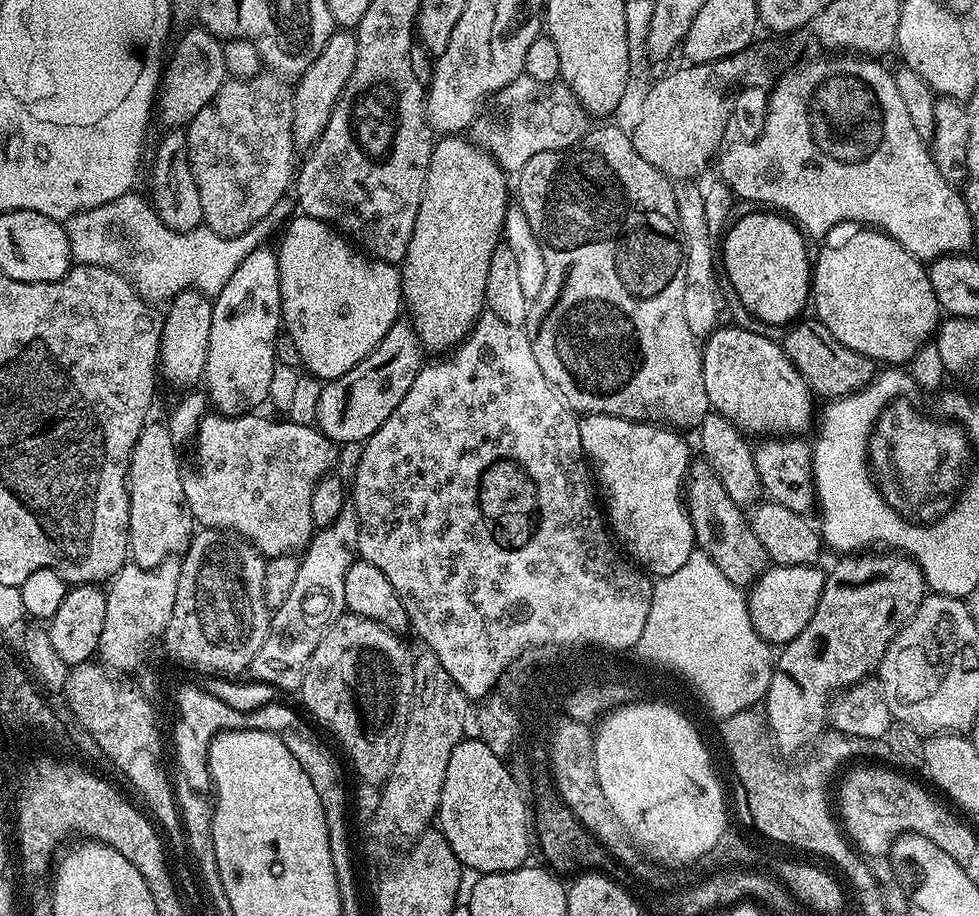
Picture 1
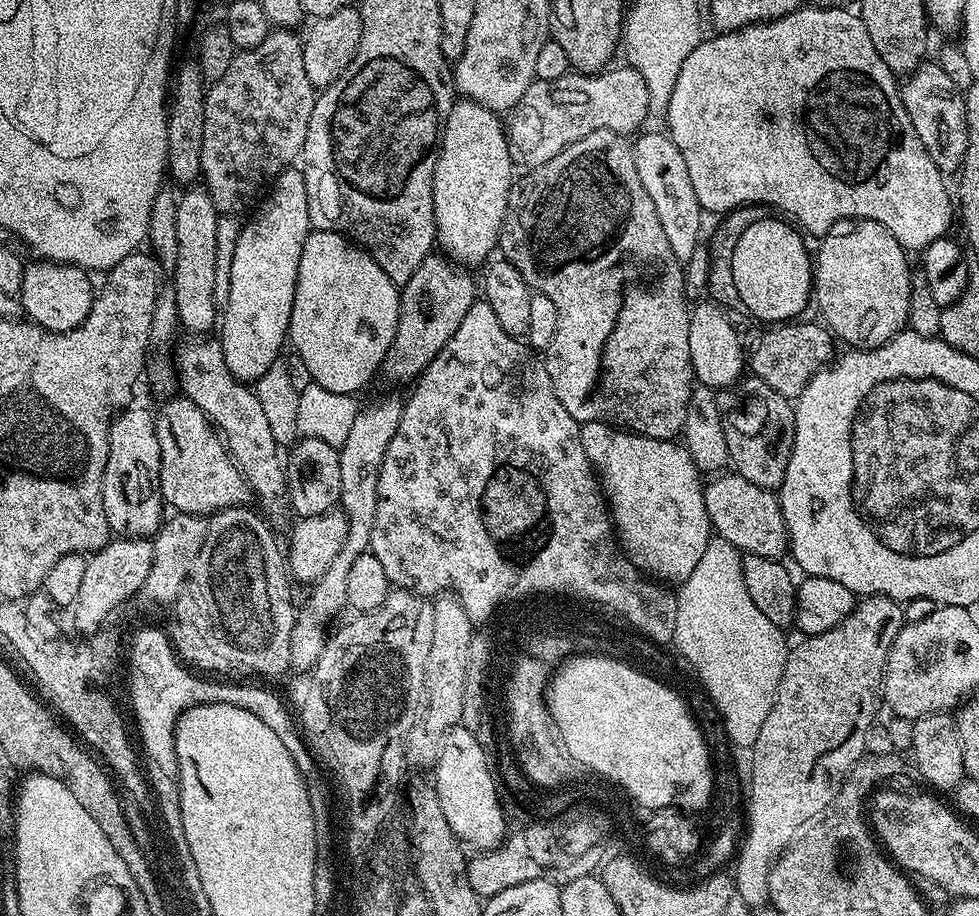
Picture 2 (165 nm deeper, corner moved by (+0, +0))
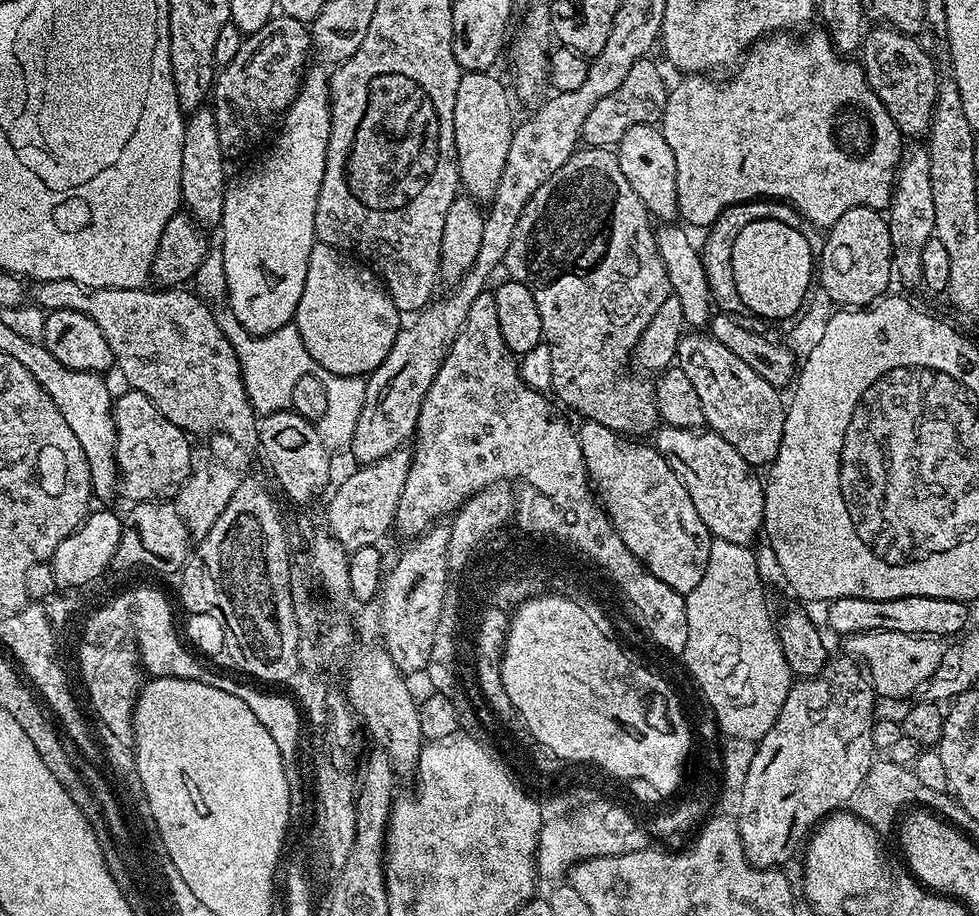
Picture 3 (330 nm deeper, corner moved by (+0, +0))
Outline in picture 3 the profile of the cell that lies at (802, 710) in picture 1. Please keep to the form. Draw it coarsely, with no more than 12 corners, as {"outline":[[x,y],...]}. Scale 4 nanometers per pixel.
{"outline":[[855,659],[797,679],[755,745],[738,823],[784,866],[873,764]]}

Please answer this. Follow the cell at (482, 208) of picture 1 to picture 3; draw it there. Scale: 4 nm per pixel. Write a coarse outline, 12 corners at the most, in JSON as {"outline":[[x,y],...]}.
{"outline":[[464,72],[454,94],[463,191],[495,196],[514,119],[492,72]]}

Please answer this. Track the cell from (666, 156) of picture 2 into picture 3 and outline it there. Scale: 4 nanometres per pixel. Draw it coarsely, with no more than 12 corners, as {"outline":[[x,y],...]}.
{"outline":[[655,124],[630,126],[614,151],[660,222],[680,210],[674,150]]}

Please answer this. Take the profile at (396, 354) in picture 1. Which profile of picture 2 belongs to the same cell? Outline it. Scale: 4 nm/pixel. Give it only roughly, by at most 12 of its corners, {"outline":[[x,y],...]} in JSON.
{"outline":[[428,256],[400,289],[382,376],[415,381],[478,299],[467,267]]}

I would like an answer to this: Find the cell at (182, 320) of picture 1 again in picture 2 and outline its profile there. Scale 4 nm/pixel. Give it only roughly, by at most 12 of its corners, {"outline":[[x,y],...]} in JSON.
{"outline":[[200,186],[179,193],[170,287],[181,329],[217,327],[218,220]]}

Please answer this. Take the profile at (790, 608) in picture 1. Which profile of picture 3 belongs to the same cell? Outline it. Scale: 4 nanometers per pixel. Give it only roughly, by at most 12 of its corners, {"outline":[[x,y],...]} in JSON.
{"outline":[[838,598],[840,636],[963,633],[963,600]]}

